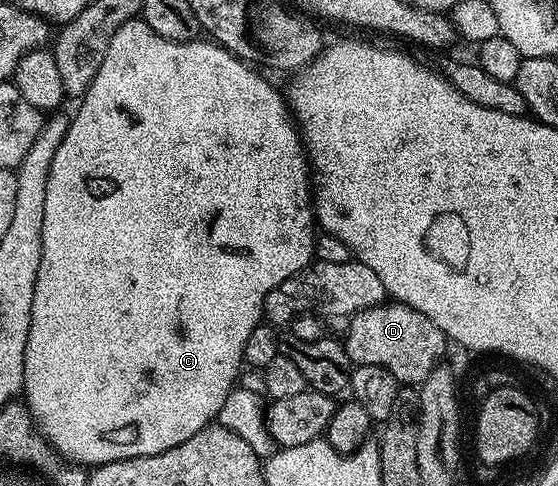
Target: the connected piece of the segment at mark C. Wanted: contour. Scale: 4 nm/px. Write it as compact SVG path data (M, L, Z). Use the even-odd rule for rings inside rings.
M137 17L126 21L126 25L122 25L118 33L114 33L114 41L110 41L110 49L106 49L106 61L102 61L102 69L98 69L98 77L94 77L90 89L79 100L80 108L72 115L70 129L66 129L66 137L62 137L62 145L58 145L54 153L54 161L50 164L50 177L46 177L46 210L42 217L42 261L38 265L38 281L34 281L34 305L24 358L24 390L22 392L23 402L28 412L32 414L37 431L69 463L75 463L85 469L95 469L103 463L162 453L166 449L174 449L174 445L182 445L182 441L194 437L194 433L209 426L219 416L222 401L226 401L232 388L237 386L239 379L236 378L240 375L240 367L245 366L246 340L249 339L250 333L254 333L256 327L261 326L265 318L266 297L275 287L282 285L287 279L294 277L313 262L318 238L318 224L314 210L314 176L310 170L308 152L304 150L304 140L296 125L296 120L292 117L285 92L281 88L279 91L266 76L259 75L259 73L264 74L253 64L239 59L237 55L233 55L231 51L227 51L218 43L211 42L204 37L191 39L185 43L166 41L166 37L158 37L158 33L154 33L154 29L150 29L150 25L146 25L143 18Z

